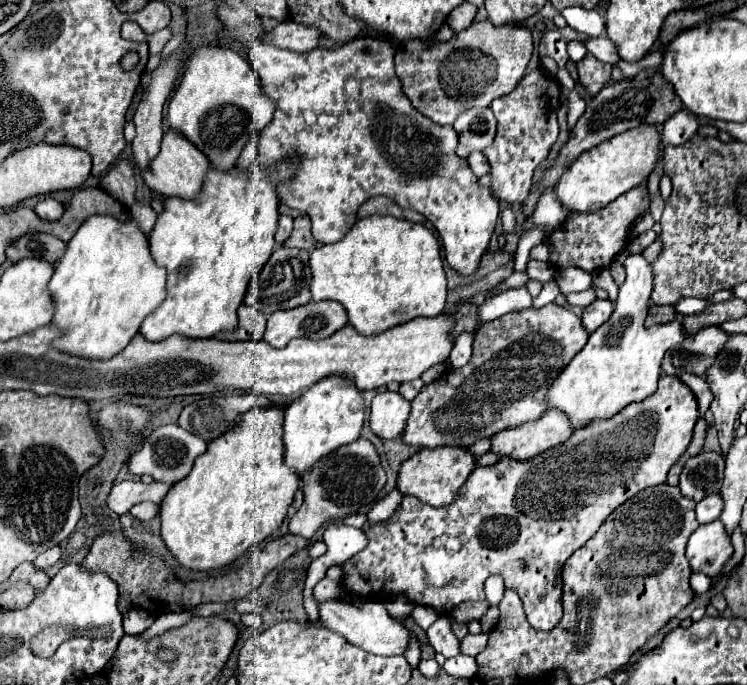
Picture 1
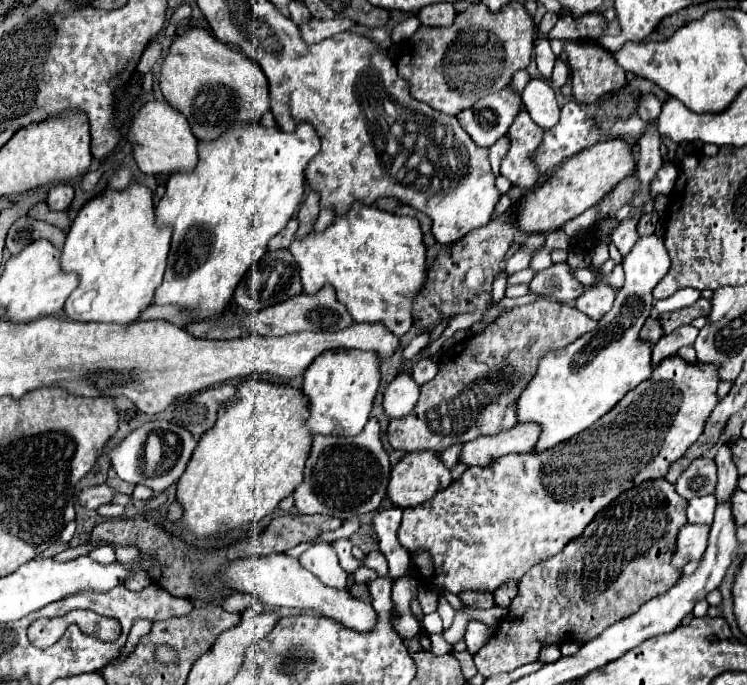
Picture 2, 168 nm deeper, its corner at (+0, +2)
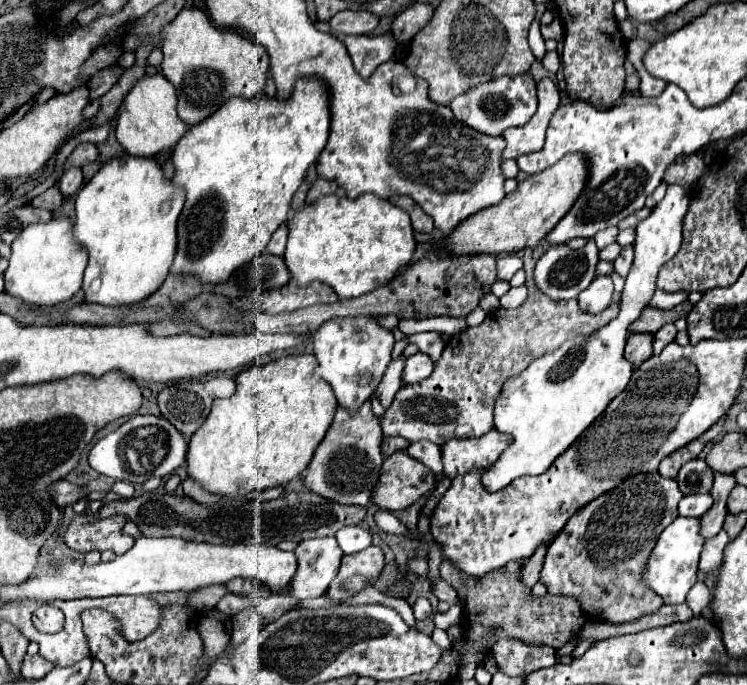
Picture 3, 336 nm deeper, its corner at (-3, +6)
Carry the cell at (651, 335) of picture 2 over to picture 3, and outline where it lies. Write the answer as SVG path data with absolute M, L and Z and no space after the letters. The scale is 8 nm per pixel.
M630 334L624 348L624 358L638 368L646 358L652 356L652 334Z

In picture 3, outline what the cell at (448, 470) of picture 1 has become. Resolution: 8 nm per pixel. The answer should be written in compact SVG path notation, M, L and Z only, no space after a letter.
M400 450L384 460L378 484L372 492L372 502L382 510L404 510L430 492L432 486L432 470L408 456L406 450Z

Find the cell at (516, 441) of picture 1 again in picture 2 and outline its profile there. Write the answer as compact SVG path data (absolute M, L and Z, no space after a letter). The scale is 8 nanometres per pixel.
M533 422L517 424L507 432L479 436L463 446L459 462L465 462L467 466L487 466L505 454L533 452L535 444L539 442L539 436L541 436L541 426Z

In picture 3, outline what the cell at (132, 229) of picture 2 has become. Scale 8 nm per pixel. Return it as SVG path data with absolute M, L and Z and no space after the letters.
M124 152L122 156L102 164L102 168L76 196L74 238L90 252L82 284L86 302L136 304L162 286L176 254L176 222L184 206L184 196L186 192L164 176L162 166L154 158L142 158Z

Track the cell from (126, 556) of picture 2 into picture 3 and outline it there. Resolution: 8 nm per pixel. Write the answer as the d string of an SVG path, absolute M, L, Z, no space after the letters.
M86 514L76 516L66 528L64 542L68 548L88 554L92 550L104 552L112 550L114 554L124 554L134 546L134 538L124 534L122 528L128 522L126 516L114 514L110 518L94 518L90 520Z

